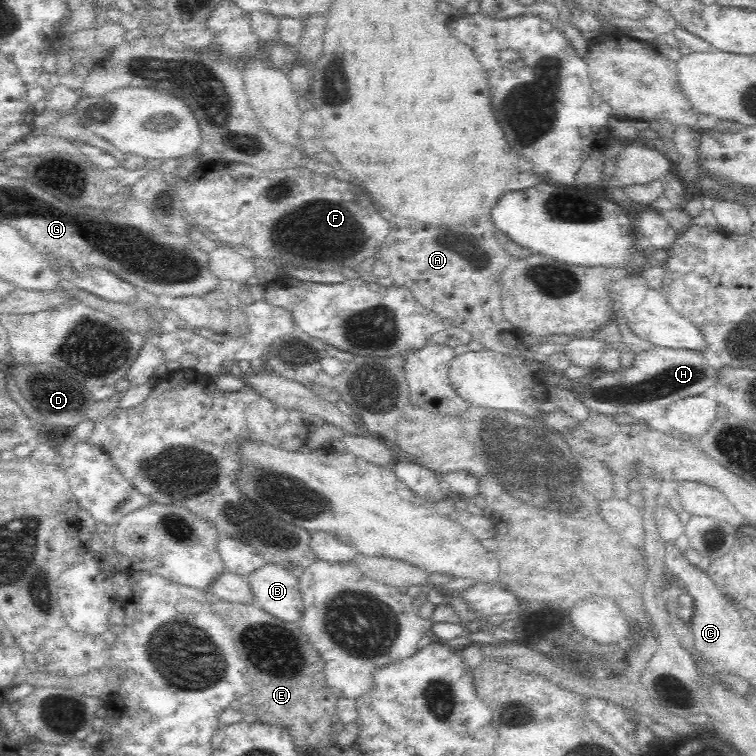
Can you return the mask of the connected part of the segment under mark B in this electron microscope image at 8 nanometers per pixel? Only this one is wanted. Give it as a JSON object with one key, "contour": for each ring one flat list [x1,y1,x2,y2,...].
{"contour":[[265,565,248,576,254,604,277,620,298,623,304,614,299,579,282,567]]}

